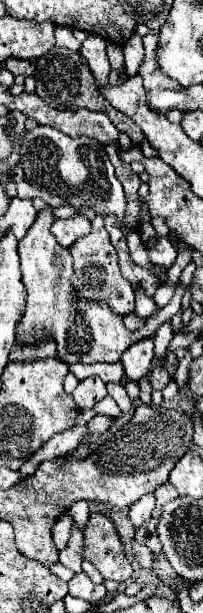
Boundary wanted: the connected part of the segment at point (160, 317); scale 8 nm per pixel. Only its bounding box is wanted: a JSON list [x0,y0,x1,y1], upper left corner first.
[16,208,186,366]

